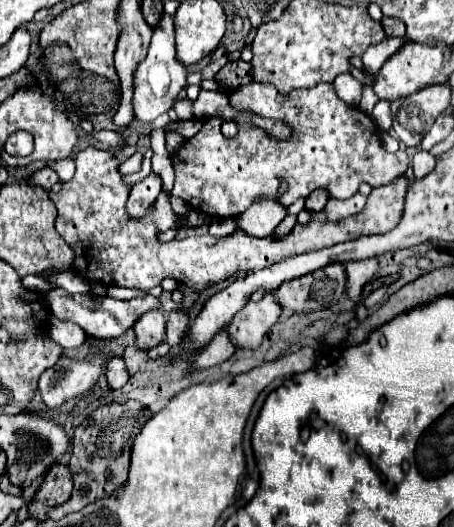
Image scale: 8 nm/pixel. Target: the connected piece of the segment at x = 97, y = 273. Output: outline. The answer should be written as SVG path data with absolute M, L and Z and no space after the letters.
M89 147L76 155L74 179L64 183L60 193L50 193L50 199L58 209L58 233L76 253L72 271L88 283L102 283L106 287L152 289L160 285L162 279L174 277L196 291L204 291L206 287L218 285L240 271L264 269L286 257L352 241L358 235L388 233L402 217L404 195L408 189L408 177L400 175L392 183L372 189L364 211L360 211L354 221L310 221L306 225L296 225L284 239L274 239L272 235L252 239L244 235L244 231L236 231L224 239L216 239L212 235L194 237L194 247L188 241L180 247L164 247L164 243L169 242L158 241L160 232L153 221L154 207L150 207L140 219L128 217L126 201L132 187L122 181L118 167L120 161L112 152Z

